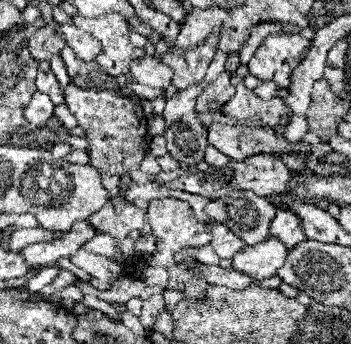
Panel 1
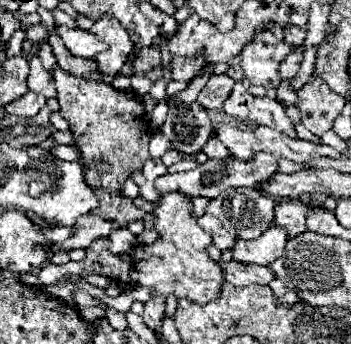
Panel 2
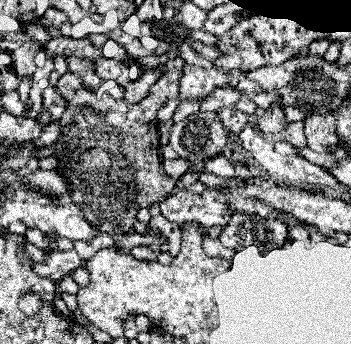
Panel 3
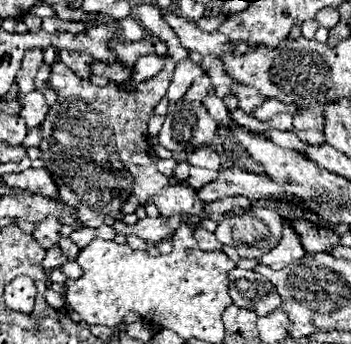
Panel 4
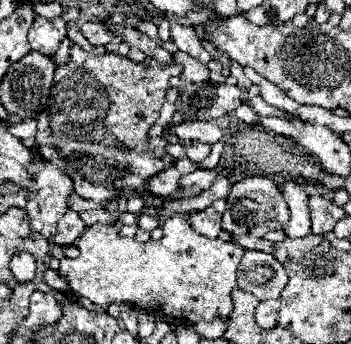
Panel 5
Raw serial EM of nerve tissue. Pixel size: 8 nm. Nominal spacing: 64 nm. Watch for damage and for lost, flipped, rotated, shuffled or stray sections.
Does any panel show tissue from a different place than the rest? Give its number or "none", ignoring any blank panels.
none

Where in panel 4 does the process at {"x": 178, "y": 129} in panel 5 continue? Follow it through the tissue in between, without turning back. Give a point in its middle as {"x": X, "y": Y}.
{"x": 204, "y": 157}

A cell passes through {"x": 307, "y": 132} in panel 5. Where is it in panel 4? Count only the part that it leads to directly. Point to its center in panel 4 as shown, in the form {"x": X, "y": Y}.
{"x": 323, "y": 157}

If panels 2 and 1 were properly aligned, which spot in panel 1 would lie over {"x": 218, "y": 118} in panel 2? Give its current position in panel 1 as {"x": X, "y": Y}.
{"x": 216, "y": 129}

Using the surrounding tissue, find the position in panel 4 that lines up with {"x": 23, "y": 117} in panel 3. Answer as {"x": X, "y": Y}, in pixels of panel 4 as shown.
{"x": 17, "y": 111}

